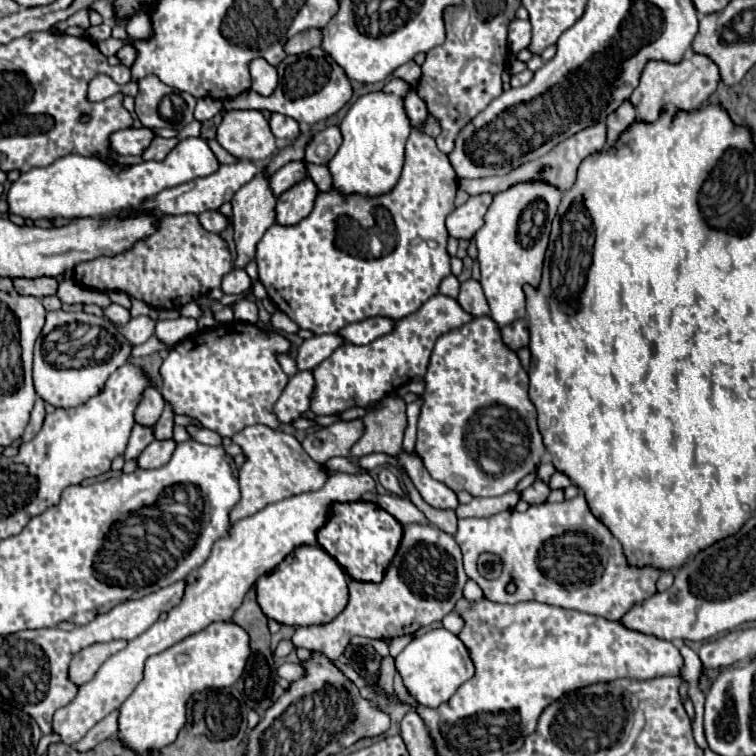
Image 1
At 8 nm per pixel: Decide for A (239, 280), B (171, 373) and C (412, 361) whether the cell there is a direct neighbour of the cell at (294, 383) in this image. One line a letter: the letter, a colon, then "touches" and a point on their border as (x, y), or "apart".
A: apart
B: touches (276, 401)
C: touches (312, 389)

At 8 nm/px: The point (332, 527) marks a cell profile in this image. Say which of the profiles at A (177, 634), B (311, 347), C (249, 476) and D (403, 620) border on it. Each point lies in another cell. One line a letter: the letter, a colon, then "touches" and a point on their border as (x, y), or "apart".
A: touches (328, 512)
B: apart
C: apart
D: touches (386, 568)

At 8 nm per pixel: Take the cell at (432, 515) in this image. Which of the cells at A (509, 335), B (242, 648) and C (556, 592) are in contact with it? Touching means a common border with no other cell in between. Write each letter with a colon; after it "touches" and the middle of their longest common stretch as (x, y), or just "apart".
A: apart
B: apart
C: touches (456, 526)

